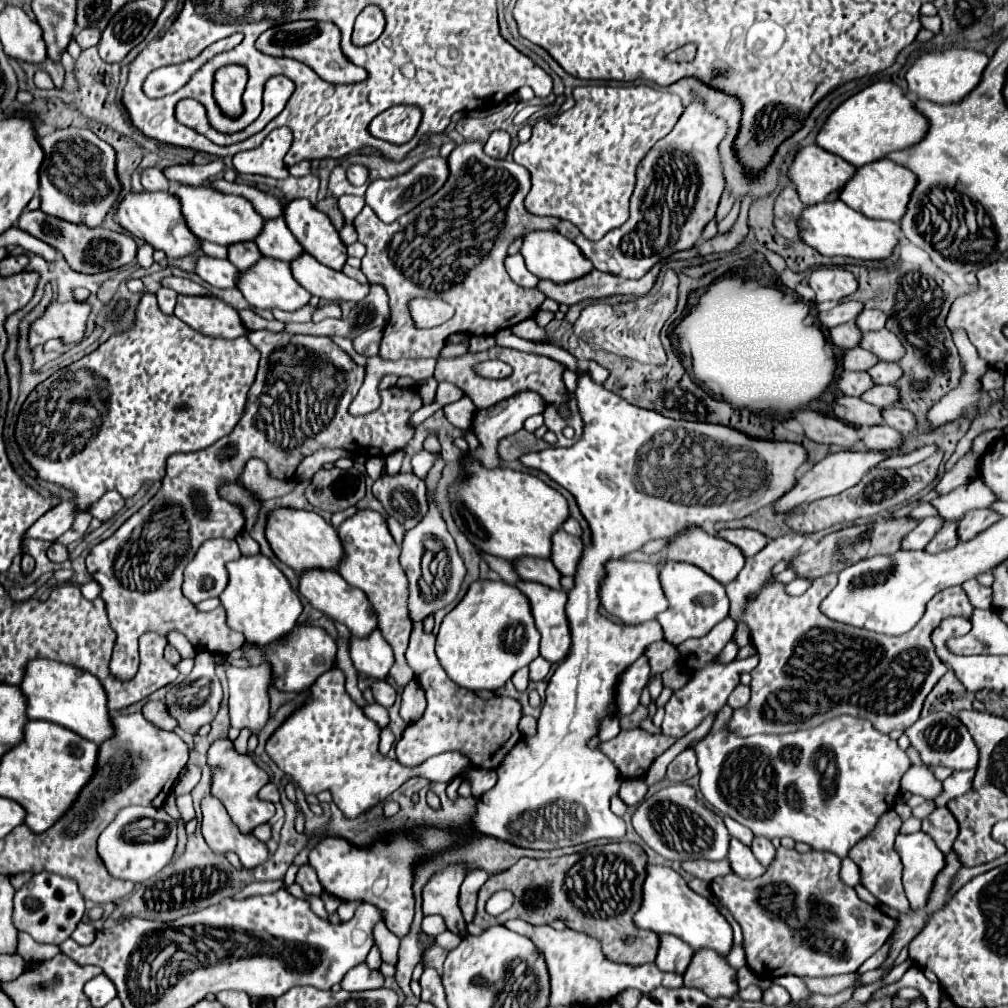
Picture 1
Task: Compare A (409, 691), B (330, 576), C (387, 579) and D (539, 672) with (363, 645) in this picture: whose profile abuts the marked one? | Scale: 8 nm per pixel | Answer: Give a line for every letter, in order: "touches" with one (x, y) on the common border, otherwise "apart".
A: apart
B: touches (364, 636)
C: touches (390, 647)
D: apart

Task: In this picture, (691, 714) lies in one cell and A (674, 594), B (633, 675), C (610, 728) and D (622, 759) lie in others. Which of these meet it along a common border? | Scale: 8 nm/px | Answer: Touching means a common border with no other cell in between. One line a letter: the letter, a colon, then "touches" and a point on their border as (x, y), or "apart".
A: touches (703, 635)
B: apart
C: apart
D: touches (669, 736)

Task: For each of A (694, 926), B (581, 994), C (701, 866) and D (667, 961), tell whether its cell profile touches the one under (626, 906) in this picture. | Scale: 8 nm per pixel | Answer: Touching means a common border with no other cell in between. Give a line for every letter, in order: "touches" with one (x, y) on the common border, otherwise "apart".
A: touches (640, 904)
B: touches (602, 950)
C: apart
D: touches (657, 949)

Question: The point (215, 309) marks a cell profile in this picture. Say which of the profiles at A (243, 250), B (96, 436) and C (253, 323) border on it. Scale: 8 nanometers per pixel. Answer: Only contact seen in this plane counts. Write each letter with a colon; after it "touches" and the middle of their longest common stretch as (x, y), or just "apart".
A: apart
B: touches (200, 332)
C: touches (242, 319)

